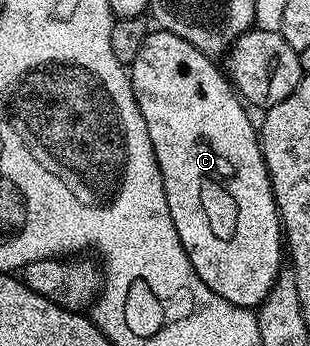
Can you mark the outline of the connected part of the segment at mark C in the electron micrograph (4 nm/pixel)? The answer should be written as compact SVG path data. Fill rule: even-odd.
M158 28L155 31L155 34L154 31L147 33L144 44L140 48L136 60L129 67L128 73L130 83L134 85L134 95L138 101L138 107L144 116L144 124L148 124L148 136L152 140L154 155L162 173L164 196L168 196L168 212L172 216L172 224L176 224L180 244L184 244L184 248L188 252L188 260L192 260L192 268L196 268L196 276L200 276L200 280L204 280L204 284L208 284L208 288L212 288L212 292L216 292L216 296L237 306L257 308L270 295L270 290L283 269L284 231L282 217L278 214L278 205L274 199L274 189L270 183L270 173L262 155L262 144L259 131L256 129L256 122L253 122L248 115L242 114L244 103L241 97L236 96L235 91L228 88L227 75L225 73L218 74L218 66L210 59L213 57L209 53L198 50L188 40L170 34L167 30Z

